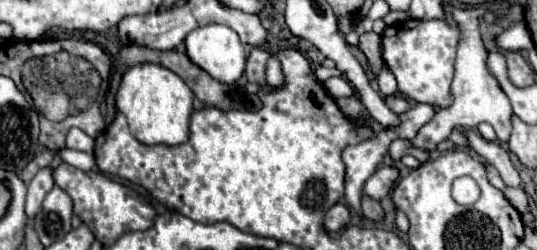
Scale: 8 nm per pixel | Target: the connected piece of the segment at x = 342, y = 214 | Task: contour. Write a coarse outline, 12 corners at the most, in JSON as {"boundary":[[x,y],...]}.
{"boundary":[[342,203],[324,215],[324,229],[332,233],[348,225],[350,211]]}

